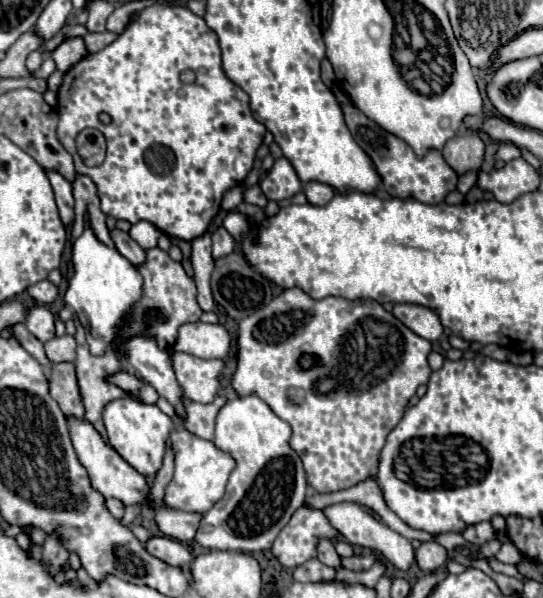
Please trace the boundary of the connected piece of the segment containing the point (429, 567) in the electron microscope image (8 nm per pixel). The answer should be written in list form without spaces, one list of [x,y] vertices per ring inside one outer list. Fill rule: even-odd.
[[[422,542],[422,546],[416,550],[416,564],[424,572],[432,572],[446,564],[446,548],[442,548],[436,542]]]

